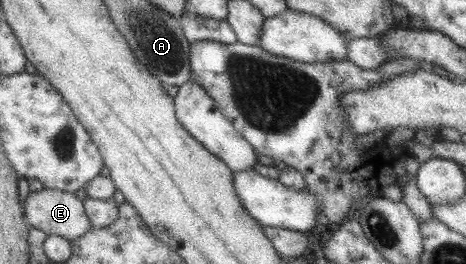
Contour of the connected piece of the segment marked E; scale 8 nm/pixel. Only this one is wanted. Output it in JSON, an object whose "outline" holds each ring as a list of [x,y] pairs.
{"outline":[[[43,187],[41,191],[33,191],[27,196],[24,202],[24,215],[31,227],[42,229],[46,234],[55,234],[71,241],[85,233],[91,226],[87,214],[84,212],[84,203],[79,201],[74,193],[65,193],[57,189]]]}

